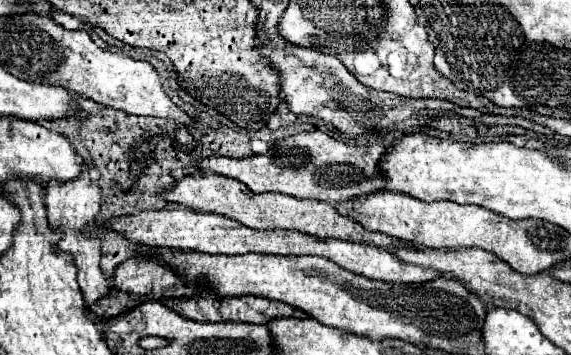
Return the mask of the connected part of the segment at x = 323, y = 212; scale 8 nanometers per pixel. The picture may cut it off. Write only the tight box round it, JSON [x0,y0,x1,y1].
[158,174,412,248]

